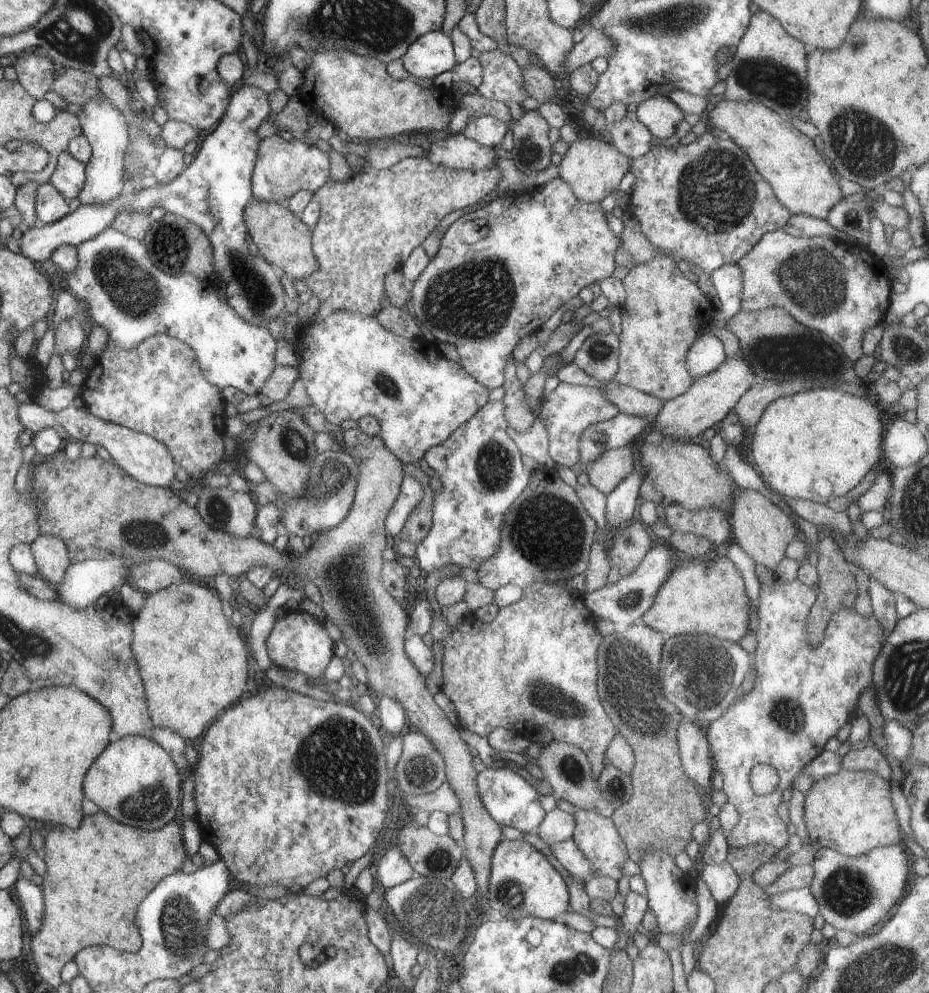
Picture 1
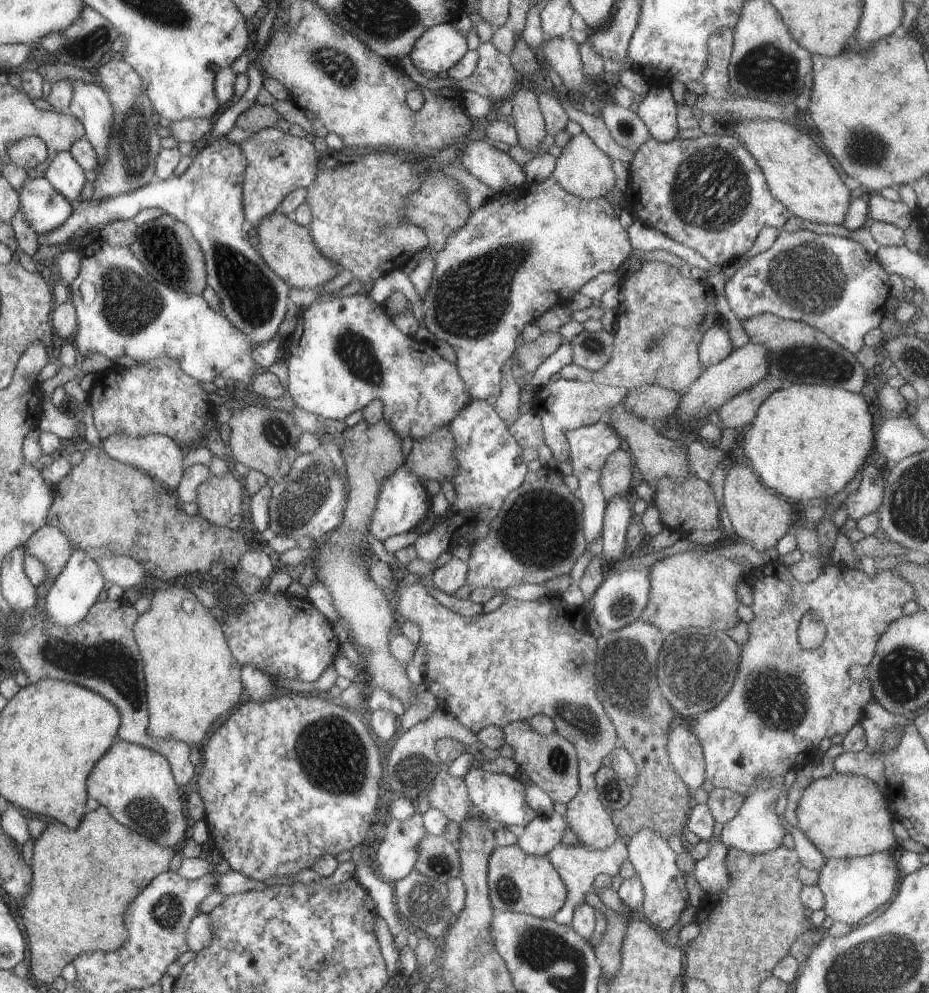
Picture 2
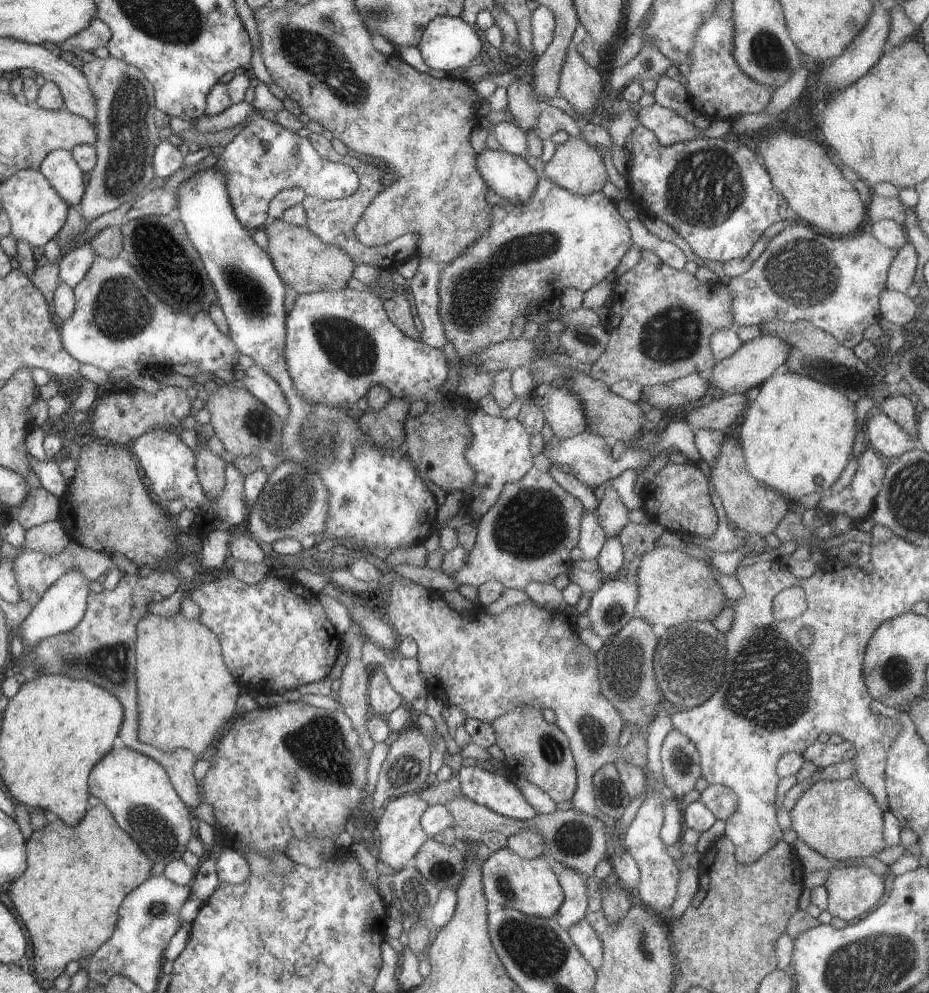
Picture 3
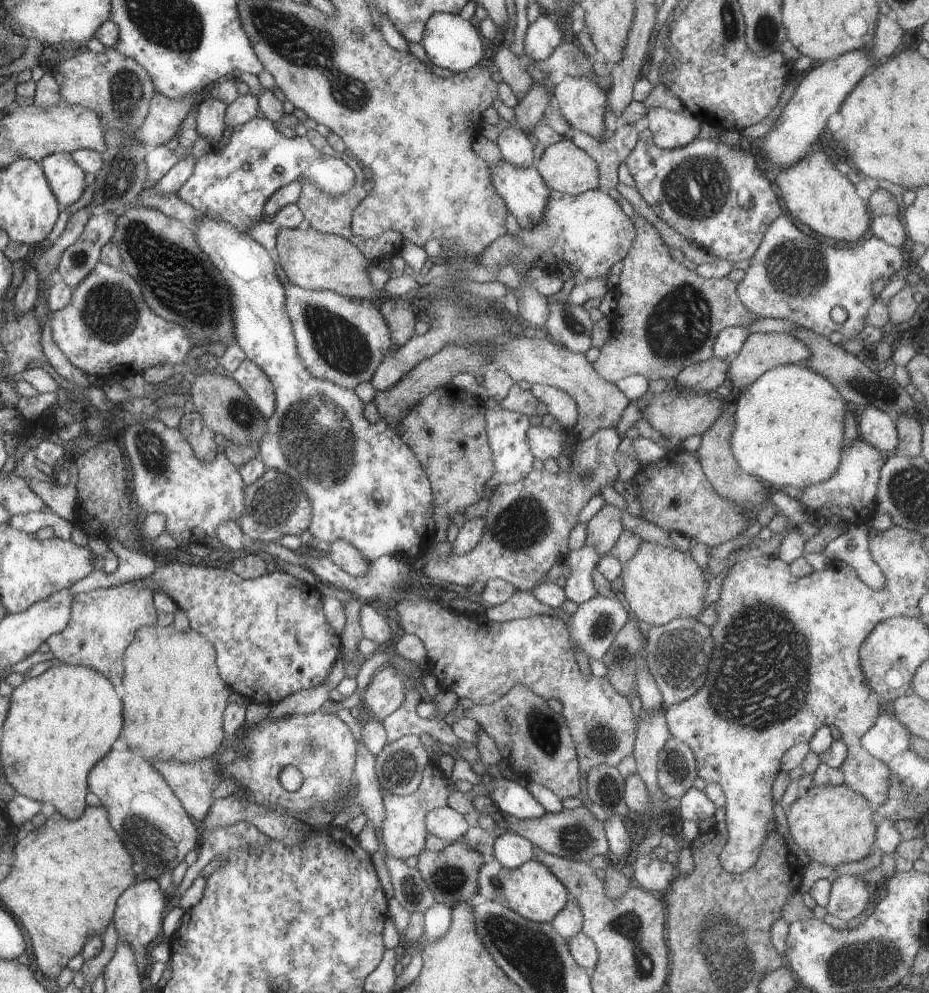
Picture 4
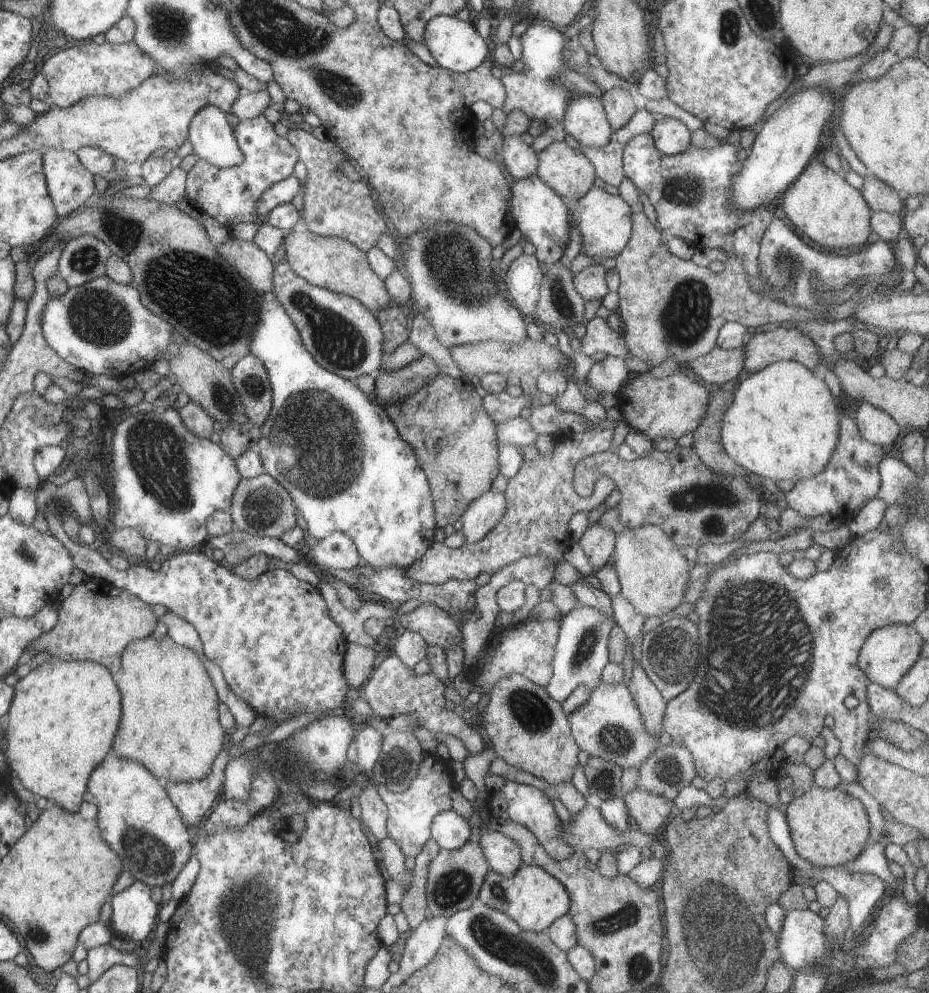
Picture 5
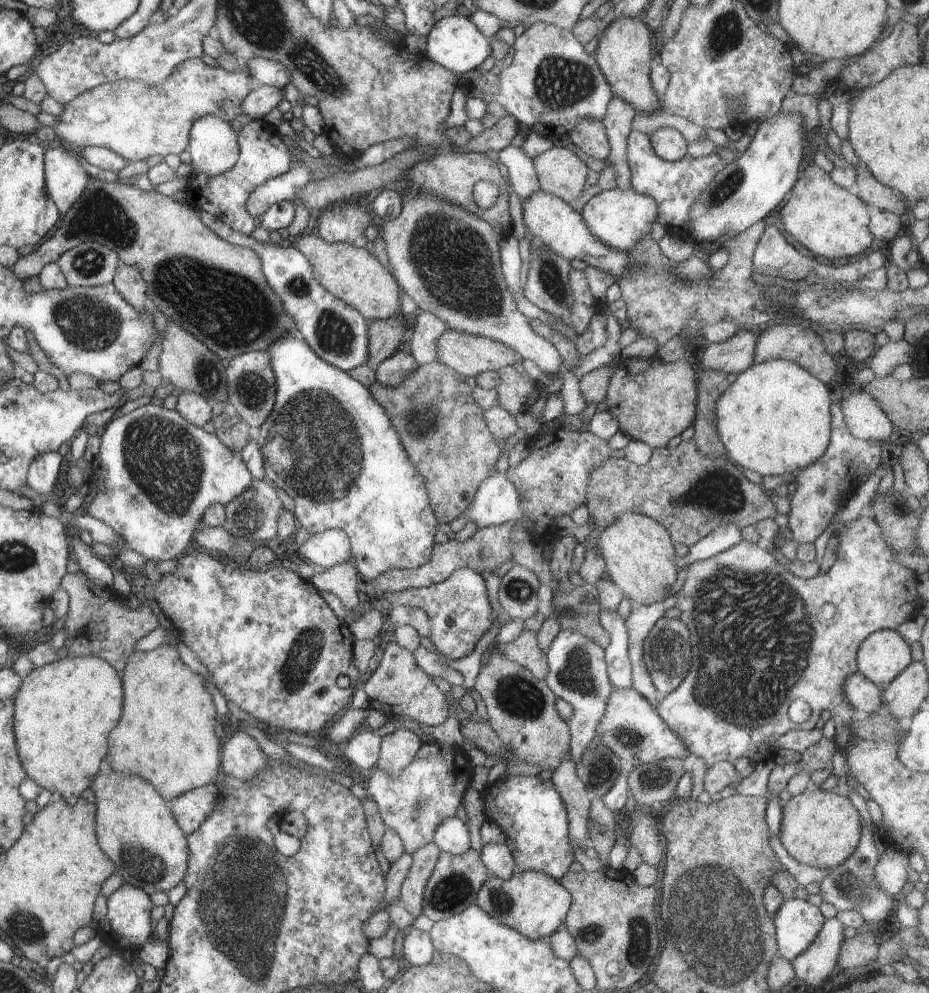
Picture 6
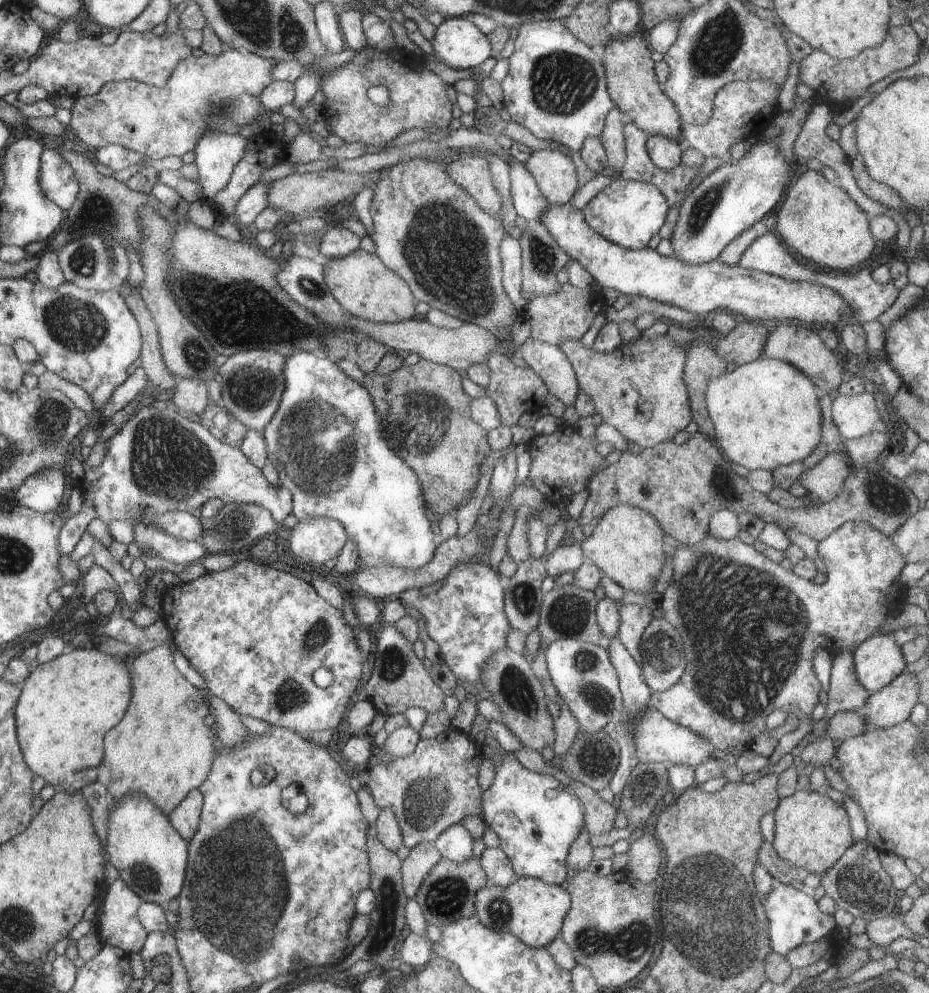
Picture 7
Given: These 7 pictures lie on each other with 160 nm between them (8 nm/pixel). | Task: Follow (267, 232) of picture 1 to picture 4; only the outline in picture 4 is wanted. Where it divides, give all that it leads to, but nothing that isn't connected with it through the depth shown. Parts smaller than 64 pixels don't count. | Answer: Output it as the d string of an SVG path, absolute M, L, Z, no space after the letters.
M312 228L279 229L275 247L280 258L280 266L293 285L303 289L332 291L351 299L380 302L383 298L368 278L367 268L370 262L352 241Z

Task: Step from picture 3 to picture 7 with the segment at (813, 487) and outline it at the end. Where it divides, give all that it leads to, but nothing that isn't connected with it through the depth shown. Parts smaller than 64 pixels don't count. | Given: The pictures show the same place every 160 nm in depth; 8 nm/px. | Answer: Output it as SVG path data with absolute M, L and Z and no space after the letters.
M762 356L733 372L720 375L707 386L706 406L721 452L731 463L745 466L749 471L760 469L773 472L779 466L803 461L822 438L823 412L818 388L803 372L778 359Z

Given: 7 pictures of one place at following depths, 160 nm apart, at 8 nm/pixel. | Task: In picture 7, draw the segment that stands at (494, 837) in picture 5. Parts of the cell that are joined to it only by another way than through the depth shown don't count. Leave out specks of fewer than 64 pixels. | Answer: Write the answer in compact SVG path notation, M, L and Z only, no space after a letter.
M486 847L480 862L484 872L488 875L488 886L490 887L505 887L519 879L519 876L513 871L511 860L500 848Z

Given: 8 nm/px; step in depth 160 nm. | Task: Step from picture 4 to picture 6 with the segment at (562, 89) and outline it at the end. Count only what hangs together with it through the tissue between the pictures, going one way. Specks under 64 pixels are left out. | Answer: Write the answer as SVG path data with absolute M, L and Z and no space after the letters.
M584 118L584 120L580 120L580 124L569 135L570 142L582 150L586 154L585 157L608 159L610 144L601 120Z

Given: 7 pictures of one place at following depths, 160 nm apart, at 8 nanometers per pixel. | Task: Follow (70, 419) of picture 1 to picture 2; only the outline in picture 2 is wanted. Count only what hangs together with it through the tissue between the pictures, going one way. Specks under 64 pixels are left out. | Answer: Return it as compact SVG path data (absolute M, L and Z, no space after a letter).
M110 435L102 440L101 446L114 460L143 469L145 473L156 477L161 483L168 484L168 488L176 490L182 478L182 448L178 448L178 443L166 435L148 435L143 437L131 437L128 435Z

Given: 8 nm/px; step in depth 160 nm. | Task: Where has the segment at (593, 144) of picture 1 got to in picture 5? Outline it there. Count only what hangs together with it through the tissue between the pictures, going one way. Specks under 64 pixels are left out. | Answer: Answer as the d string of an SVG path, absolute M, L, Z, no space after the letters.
M565 141L550 143L537 153L538 166L535 172L556 194L580 200L596 182L594 165L579 150L573 149Z

